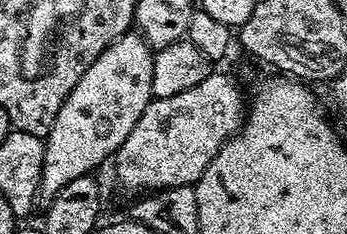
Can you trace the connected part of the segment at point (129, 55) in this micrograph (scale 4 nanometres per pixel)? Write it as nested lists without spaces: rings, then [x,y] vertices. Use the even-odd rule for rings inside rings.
[[[130,31],[118,41],[104,49],[83,71],[79,83],[67,95],[49,136],[44,138],[45,158],[37,187],[37,202],[41,207],[48,207],[71,179],[92,174],[96,165],[112,158],[117,149],[131,135],[131,127],[143,115],[150,101],[154,100],[151,91],[151,71],[153,70],[154,50],[144,37]]]

